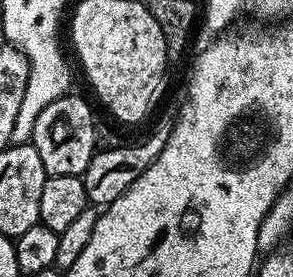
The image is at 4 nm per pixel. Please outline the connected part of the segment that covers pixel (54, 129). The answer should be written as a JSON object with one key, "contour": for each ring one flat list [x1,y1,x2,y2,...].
{"contour":[[66,94,55,102,43,106,39,118,35,118,35,130,31,143,43,158,46,173,51,176,71,174,84,177,94,152,98,151,97,124,93,121,93,108,81,96]]}

